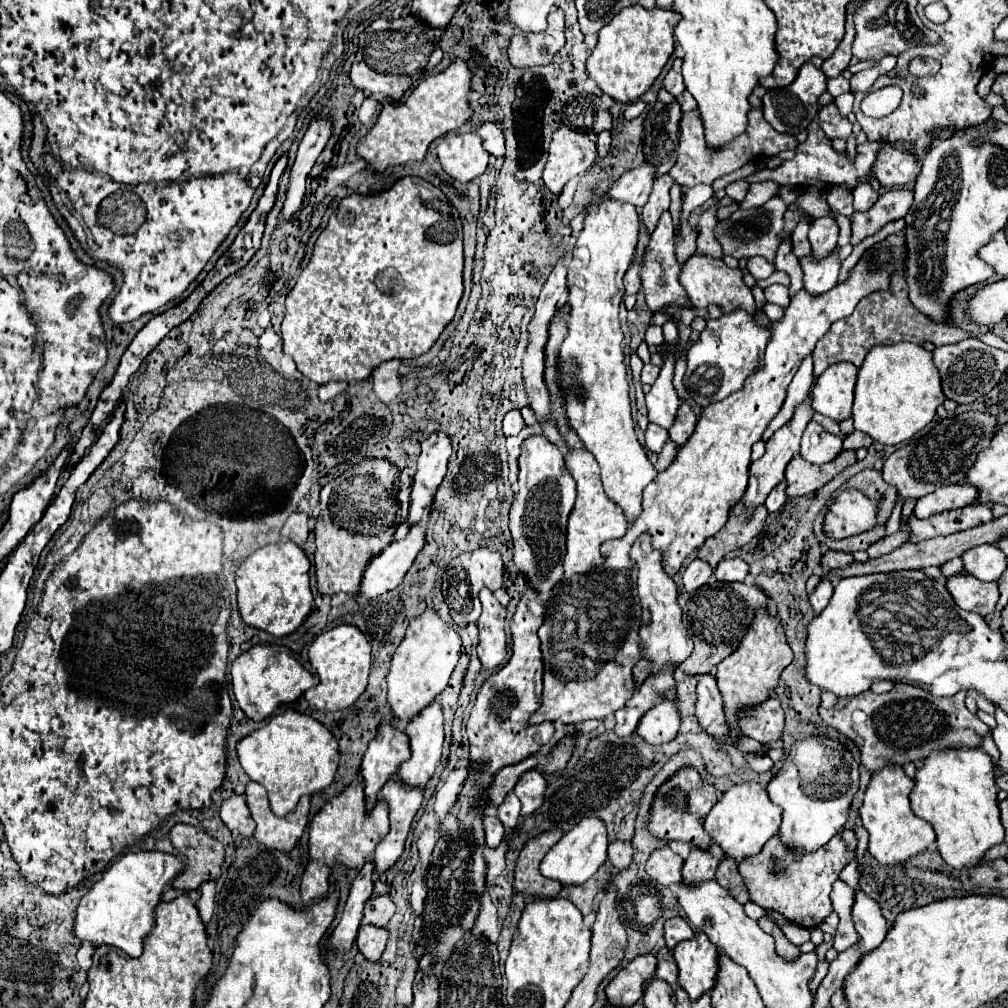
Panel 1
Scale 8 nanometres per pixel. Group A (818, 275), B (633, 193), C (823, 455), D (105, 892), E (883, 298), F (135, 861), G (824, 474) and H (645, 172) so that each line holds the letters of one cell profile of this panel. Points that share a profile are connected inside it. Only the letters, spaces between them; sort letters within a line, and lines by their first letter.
A
B H
C
D F
E
G

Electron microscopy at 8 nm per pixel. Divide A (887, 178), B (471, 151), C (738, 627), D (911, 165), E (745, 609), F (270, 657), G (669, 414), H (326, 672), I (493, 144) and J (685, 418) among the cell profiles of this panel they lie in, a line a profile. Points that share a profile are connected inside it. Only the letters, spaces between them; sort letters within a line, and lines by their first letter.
A D
B
C E
F
G
H
I
J

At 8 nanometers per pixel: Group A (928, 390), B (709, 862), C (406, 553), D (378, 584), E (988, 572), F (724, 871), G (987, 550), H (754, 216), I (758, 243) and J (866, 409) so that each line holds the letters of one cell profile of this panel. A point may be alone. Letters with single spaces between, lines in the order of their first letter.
A J
B
C D
E G
F
H I

